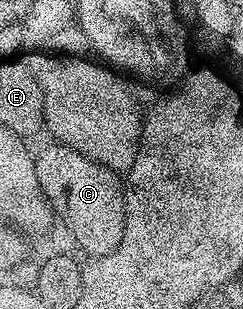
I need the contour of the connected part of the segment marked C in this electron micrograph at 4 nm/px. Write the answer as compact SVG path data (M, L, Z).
M51 142L51 147L46 147L42 152L37 152L34 168L36 169L36 181L40 181L40 189L50 203L53 214L62 218L64 226L70 230L72 238L78 242L80 250L86 257L95 255L107 255L120 245L120 237L124 237L124 225L126 224L126 196L124 183L121 178L110 168L89 159L84 153L80 153L74 147L68 147L65 143Z

